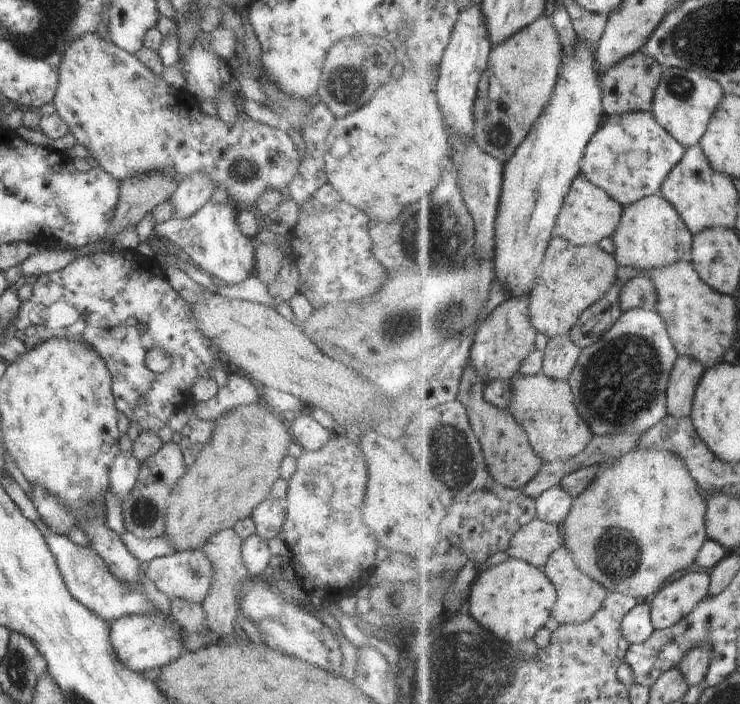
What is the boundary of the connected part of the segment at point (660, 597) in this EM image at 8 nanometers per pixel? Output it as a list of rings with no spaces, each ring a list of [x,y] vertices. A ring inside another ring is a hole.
[[[691,569],[666,585],[652,602],[656,629],[674,627],[702,604],[711,591],[711,571]]]

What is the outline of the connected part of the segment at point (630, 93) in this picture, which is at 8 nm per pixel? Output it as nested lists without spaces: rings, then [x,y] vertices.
[[[643,50],[621,60],[613,69],[603,76],[603,103],[606,113],[611,115],[626,115],[631,112],[653,112],[655,96],[659,90],[663,74],[663,64]]]

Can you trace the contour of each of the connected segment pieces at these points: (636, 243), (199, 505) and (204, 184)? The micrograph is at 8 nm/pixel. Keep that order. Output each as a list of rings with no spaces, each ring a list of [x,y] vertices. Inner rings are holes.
[[[663,194],[652,195],[626,207],[613,240],[615,257],[622,268],[664,268],[693,260],[695,233],[687,225],[679,210]]]
[[[259,400],[256,403],[250,403],[247,405],[240,405],[231,408],[226,411],[220,418],[216,419],[215,427],[212,429],[210,440],[206,443],[206,446],[200,451],[197,459],[187,467],[187,471],[182,475],[182,478],[177,484],[177,488],[173,490],[169,507],[167,508],[166,520],[165,520],[165,534],[163,537],[168,536],[172,544],[177,548],[177,551],[184,550],[195,550],[200,548],[213,534],[220,532],[224,529],[232,529],[233,526],[251,516],[253,508],[259,505],[261,502],[269,498],[270,491],[274,486],[274,483],[280,479],[280,462],[282,459],[289,454],[290,441],[290,429],[286,430],[286,422],[281,418],[280,415],[273,412],[268,408],[264,400]]]
[[[203,172],[184,177],[169,198],[174,207],[174,219],[185,219],[200,210],[214,194],[214,181]]]

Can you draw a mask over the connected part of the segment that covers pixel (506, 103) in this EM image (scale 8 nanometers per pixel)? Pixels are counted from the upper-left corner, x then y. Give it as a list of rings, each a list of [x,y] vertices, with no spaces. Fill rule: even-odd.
[[[544,13],[535,23],[523,28],[506,43],[494,46],[490,66],[484,71],[479,86],[480,98],[475,104],[475,115],[478,117],[475,139],[482,150],[498,157],[505,165],[522,148],[550,106],[559,83],[564,48],[553,16],[554,13]],[[492,78],[499,80],[504,91],[498,101],[488,98]]]

